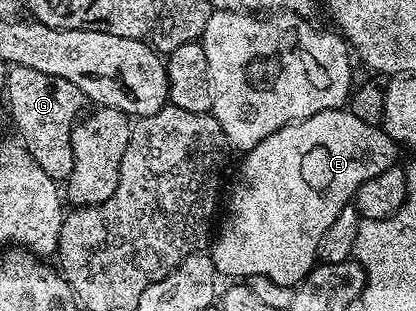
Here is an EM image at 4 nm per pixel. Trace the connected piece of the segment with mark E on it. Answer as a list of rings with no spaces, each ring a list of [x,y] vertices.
[[[347,107],[326,109],[309,119],[294,121],[277,131],[273,131],[273,135],[261,139],[261,143],[257,143],[257,147],[246,150],[244,157],[247,158],[244,159],[243,166],[239,169],[239,182],[236,183],[235,190],[231,193],[231,206],[227,209],[227,218],[224,219],[223,226],[221,226],[222,221],[218,226],[217,236],[214,238],[214,241],[216,240],[215,250],[210,250],[209,253],[213,265],[215,261],[216,271],[231,277],[227,279],[268,277],[273,279],[275,283],[292,287],[298,286],[306,278],[307,274],[315,268],[319,256],[319,244],[325,235],[325,231],[329,231],[329,227],[332,226],[333,219],[337,219],[337,215],[341,215],[341,211],[346,205],[352,204],[355,192],[361,187],[361,183],[365,183],[365,179],[369,179],[373,175],[379,175],[381,171],[390,169],[396,164],[395,152],[397,152],[395,141],[387,133],[383,132],[379,125],[365,123],[364,119],[357,118],[356,115],[351,113],[350,108]]]

